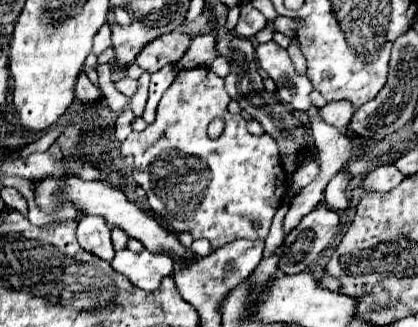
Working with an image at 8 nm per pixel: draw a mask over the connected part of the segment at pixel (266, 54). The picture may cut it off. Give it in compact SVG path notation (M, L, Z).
M274 41L260 43L256 49L256 57L260 61L260 67L274 79L278 95L284 103L292 105L298 111L306 111L312 105L312 83L308 77L300 77L294 71L294 65L286 49L282 49Z

